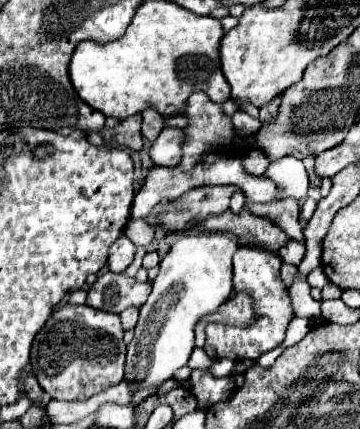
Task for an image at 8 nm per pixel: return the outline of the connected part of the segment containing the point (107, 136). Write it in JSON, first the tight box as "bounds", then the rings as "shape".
{"bounds":[88,114,142,150],"shape":[[[134,114],[126,120],[122,120],[116,128],[108,130],[104,128],[102,132],[88,132],[88,142],[92,144],[122,144],[128,146],[132,150],[140,150],[142,148],[142,134],[140,134],[140,122],[142,116]]]}

